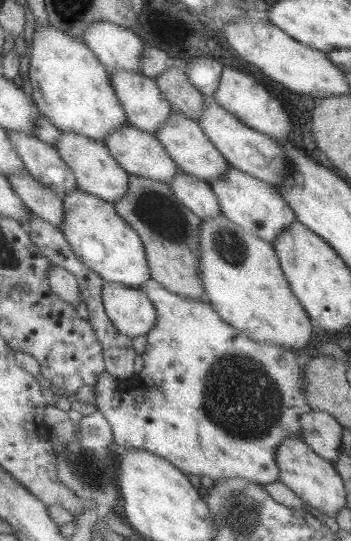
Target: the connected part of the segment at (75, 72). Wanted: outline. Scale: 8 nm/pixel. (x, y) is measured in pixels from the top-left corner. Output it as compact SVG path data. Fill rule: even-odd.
M51 25L37 28L29 55L34 99L40 106L40 113L48 117L59 131L104 142L109 133L129 124L111 85L110 72L83 40L73 39L69 33Z

